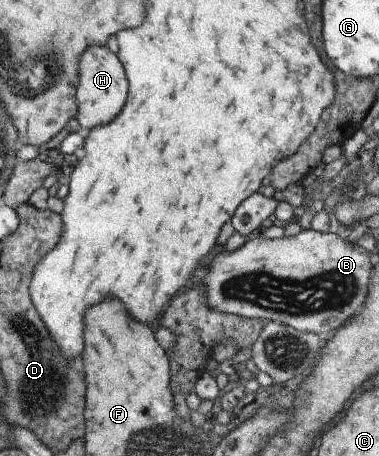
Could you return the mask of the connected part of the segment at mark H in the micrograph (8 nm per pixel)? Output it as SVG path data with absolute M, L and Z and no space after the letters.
M91 47L83 52L78 67L80 77L77 88L77 119L84 129L93 129L97 125L111 123L127 99L127 77L121 61L107 47Z

